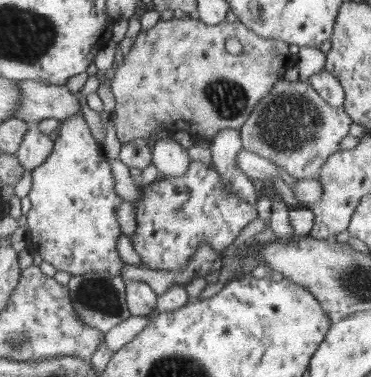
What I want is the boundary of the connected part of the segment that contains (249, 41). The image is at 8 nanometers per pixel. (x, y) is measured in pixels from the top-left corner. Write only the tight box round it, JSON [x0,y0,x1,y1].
[110,16,291,145]

